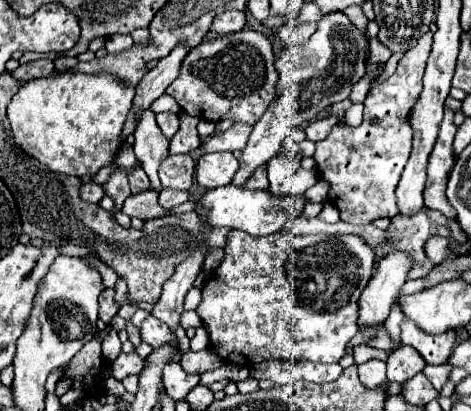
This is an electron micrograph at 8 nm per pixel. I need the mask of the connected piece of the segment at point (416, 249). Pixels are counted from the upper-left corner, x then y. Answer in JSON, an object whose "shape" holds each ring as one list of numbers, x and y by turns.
{"shape":[[426,207,420,211,420,215,412,215,412,219,404,219,402,215,396,215,390,219,390,225,386,229,386,241,380,243,376,251,376,261,386,257,392,251,406,251,412,255,412,269,408,273,408,279,420,279,426,277,432,269,434,263,426,257,424,245,430,237,448,237,450,229,440,227,428,221]]}

